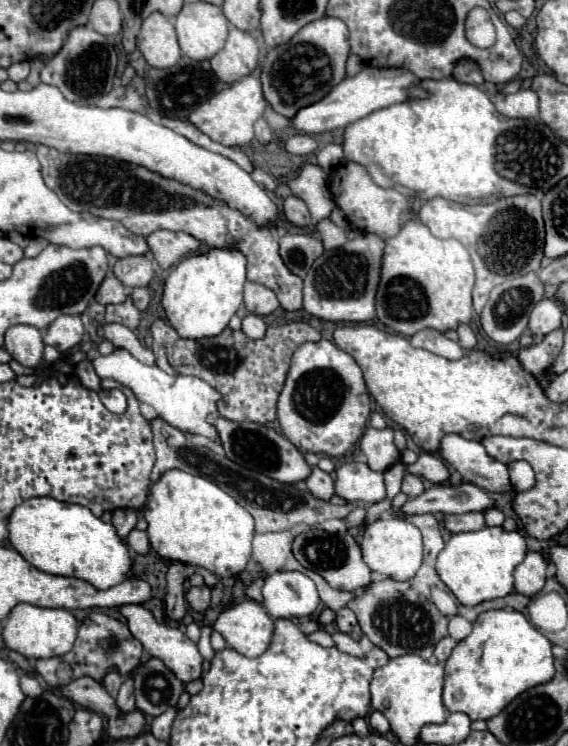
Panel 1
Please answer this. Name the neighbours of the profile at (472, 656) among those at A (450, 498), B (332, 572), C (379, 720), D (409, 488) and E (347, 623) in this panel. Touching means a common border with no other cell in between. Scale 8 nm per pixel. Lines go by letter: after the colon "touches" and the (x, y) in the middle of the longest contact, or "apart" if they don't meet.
A: apart
B: apart
C: apart
D: apart
E: apart

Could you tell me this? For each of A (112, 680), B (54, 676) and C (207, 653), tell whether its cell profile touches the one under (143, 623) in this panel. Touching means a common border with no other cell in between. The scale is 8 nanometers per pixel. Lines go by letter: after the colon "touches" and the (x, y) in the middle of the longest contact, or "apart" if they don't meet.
A: apart
B: touches (134, 636)
C: touches (200, 653)

